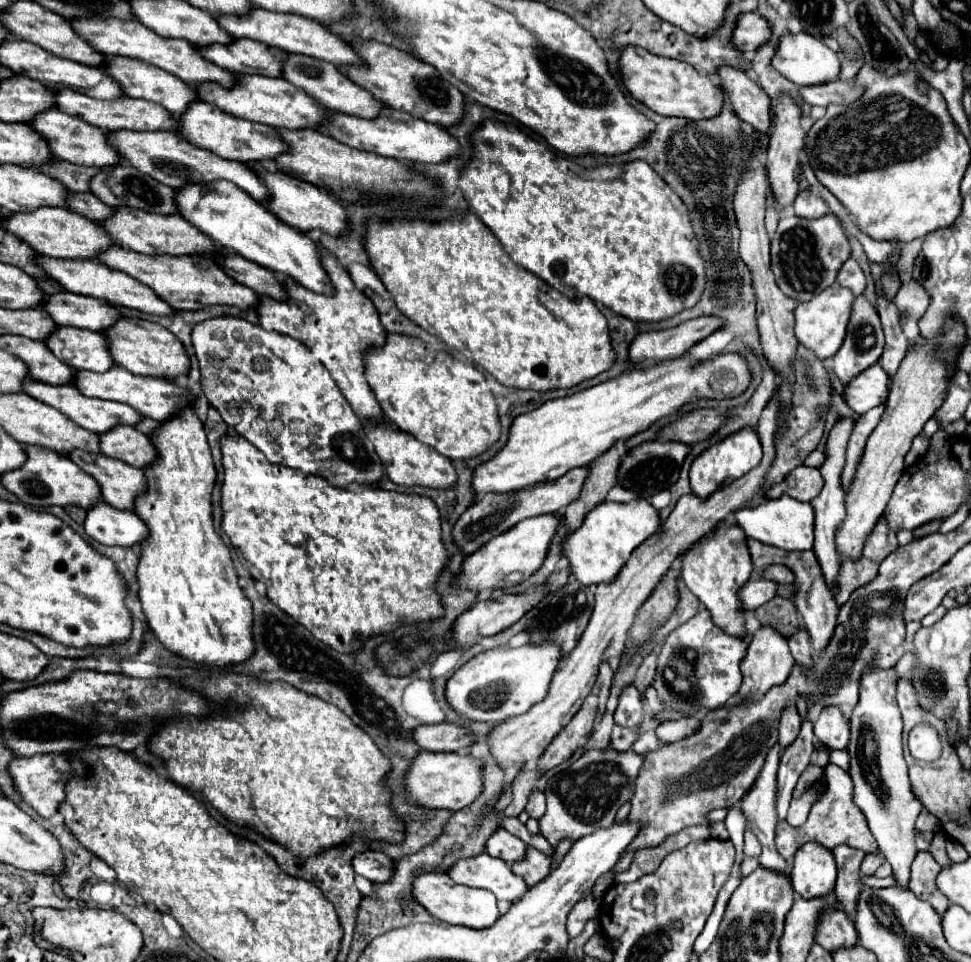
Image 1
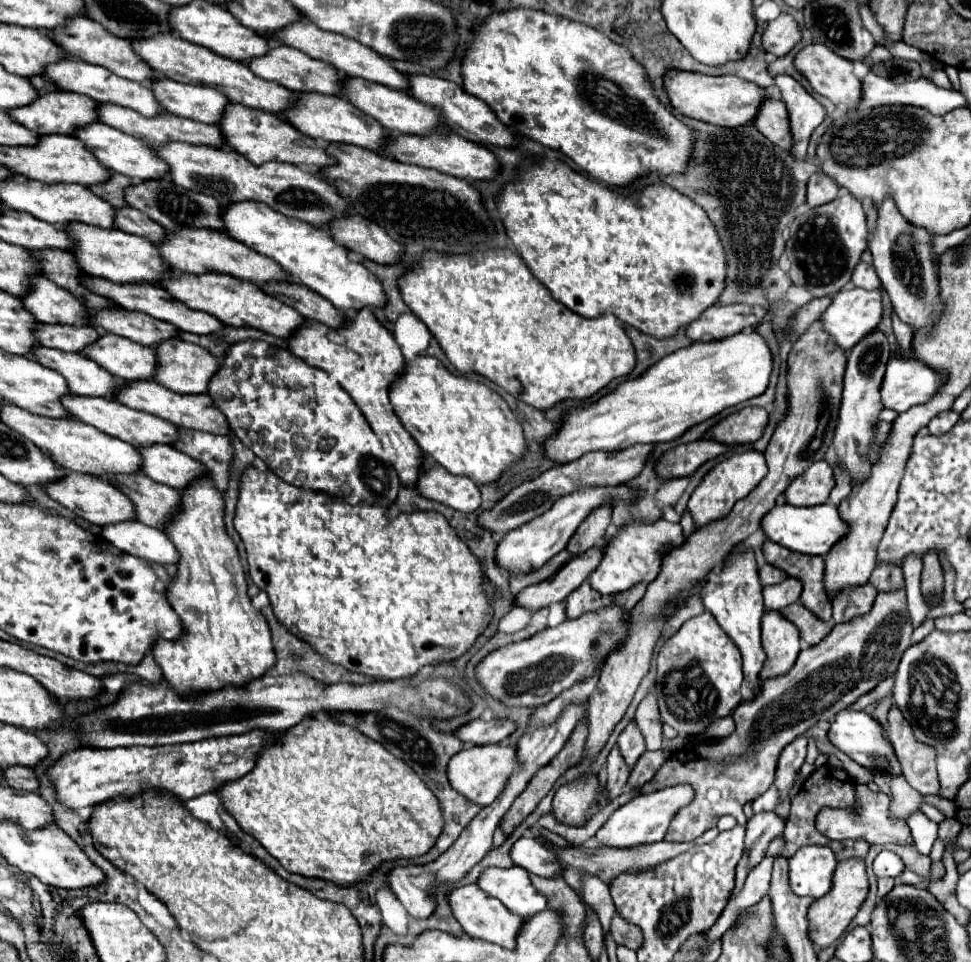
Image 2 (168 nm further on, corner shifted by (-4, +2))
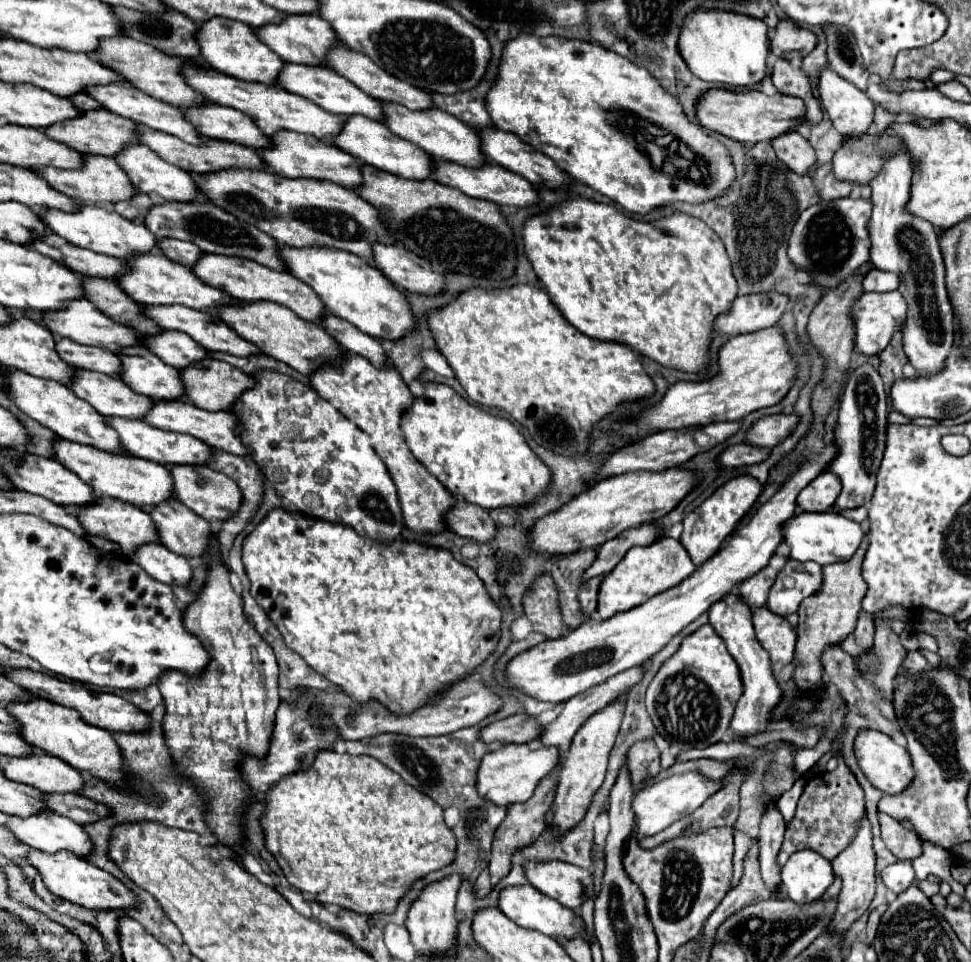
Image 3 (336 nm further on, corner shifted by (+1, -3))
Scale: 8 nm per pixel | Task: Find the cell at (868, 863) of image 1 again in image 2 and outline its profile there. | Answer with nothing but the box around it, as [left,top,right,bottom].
[873,851,905,879]

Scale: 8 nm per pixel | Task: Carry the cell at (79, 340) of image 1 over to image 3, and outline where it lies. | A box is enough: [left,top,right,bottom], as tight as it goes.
[118,346,184,400]

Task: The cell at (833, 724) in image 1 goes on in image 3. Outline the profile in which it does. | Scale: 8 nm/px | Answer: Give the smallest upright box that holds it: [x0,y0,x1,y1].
[854,728,914,794]

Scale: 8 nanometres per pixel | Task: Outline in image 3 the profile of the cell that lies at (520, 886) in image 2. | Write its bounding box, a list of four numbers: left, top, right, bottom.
[498,884,590,940]

